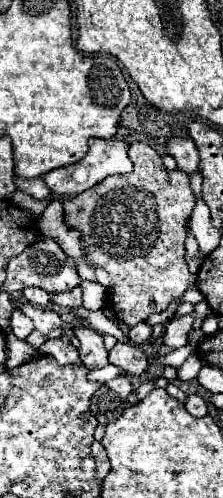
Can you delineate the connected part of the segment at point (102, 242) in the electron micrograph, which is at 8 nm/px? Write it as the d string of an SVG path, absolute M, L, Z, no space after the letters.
M132 144L128 148L128 156L134 164L134 170L130 174L110 176L100 184L84 190L82 194L64 200L64 212L66 224L82 232L82 248L86 260L110 274L112 286L108 288L108 304L130 326L144 322L154 312L166 310L176 296L182 296L196 282L196 276L188 270L184 250L186 224L196 198L190 190L188 174L166 170L162 166L162 158L148 144Z

